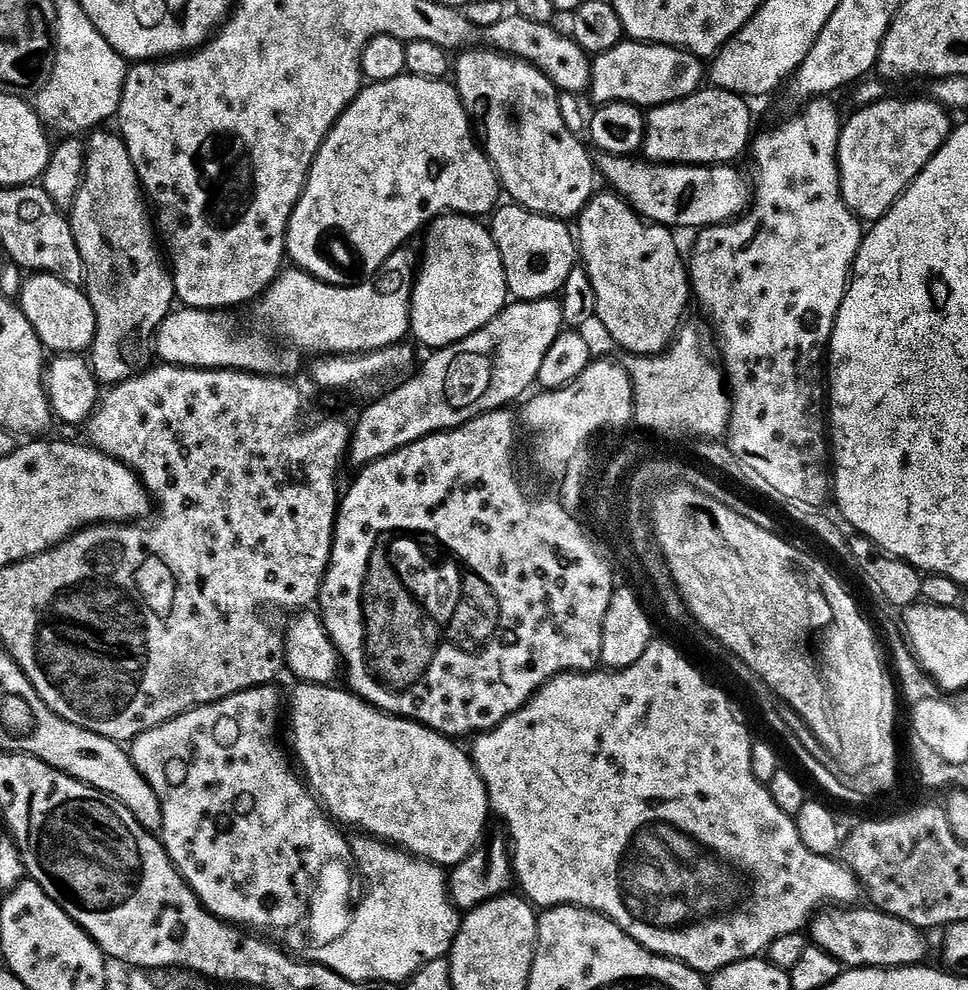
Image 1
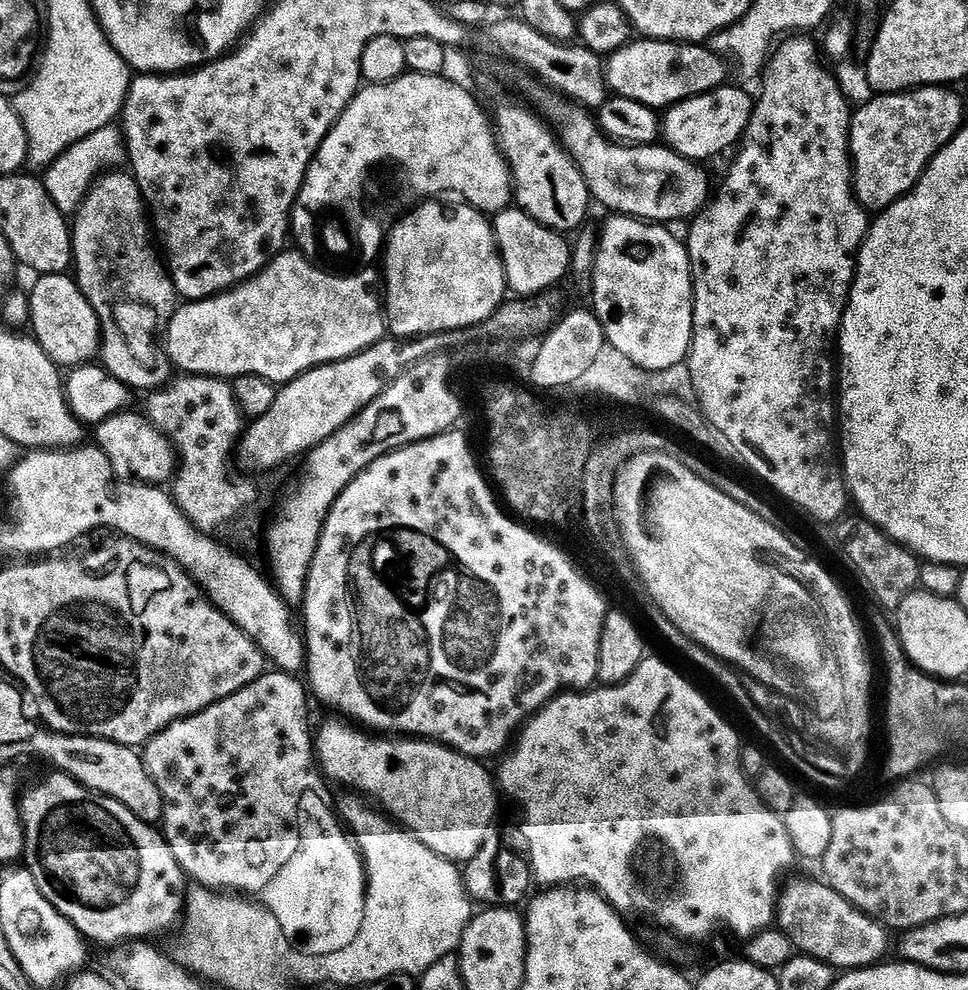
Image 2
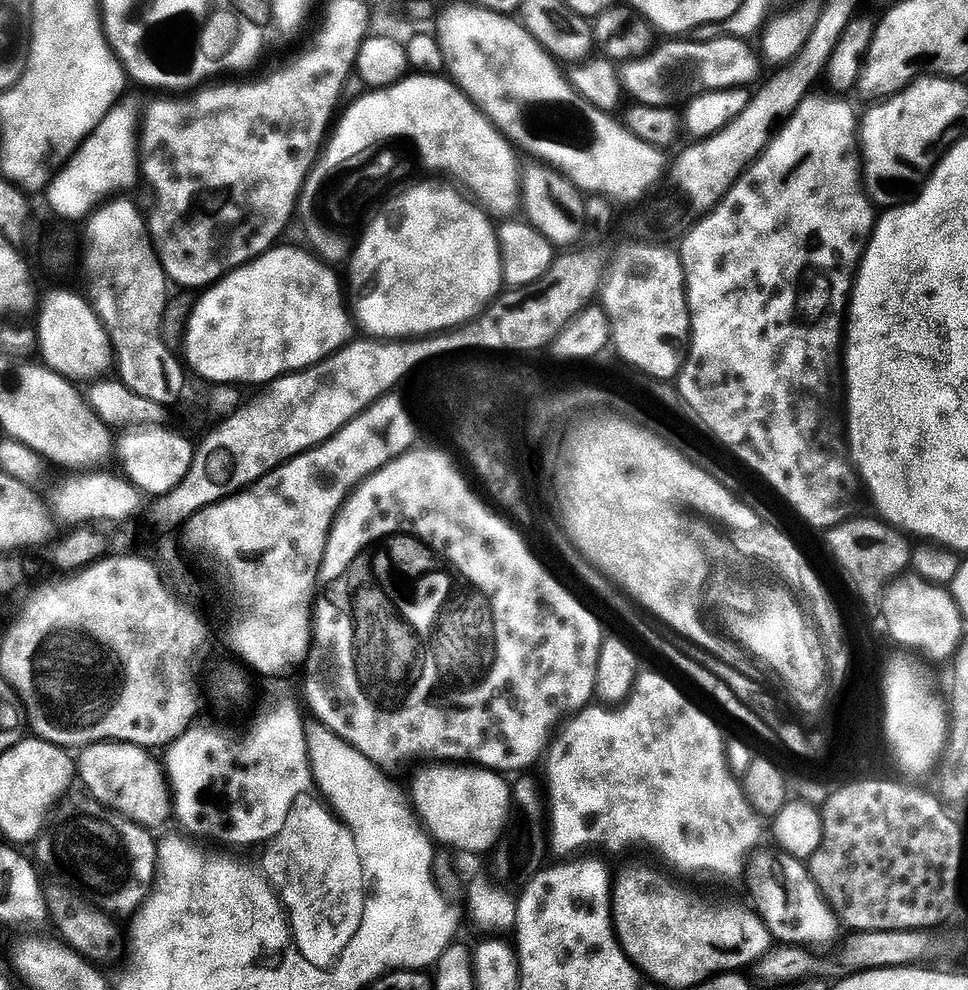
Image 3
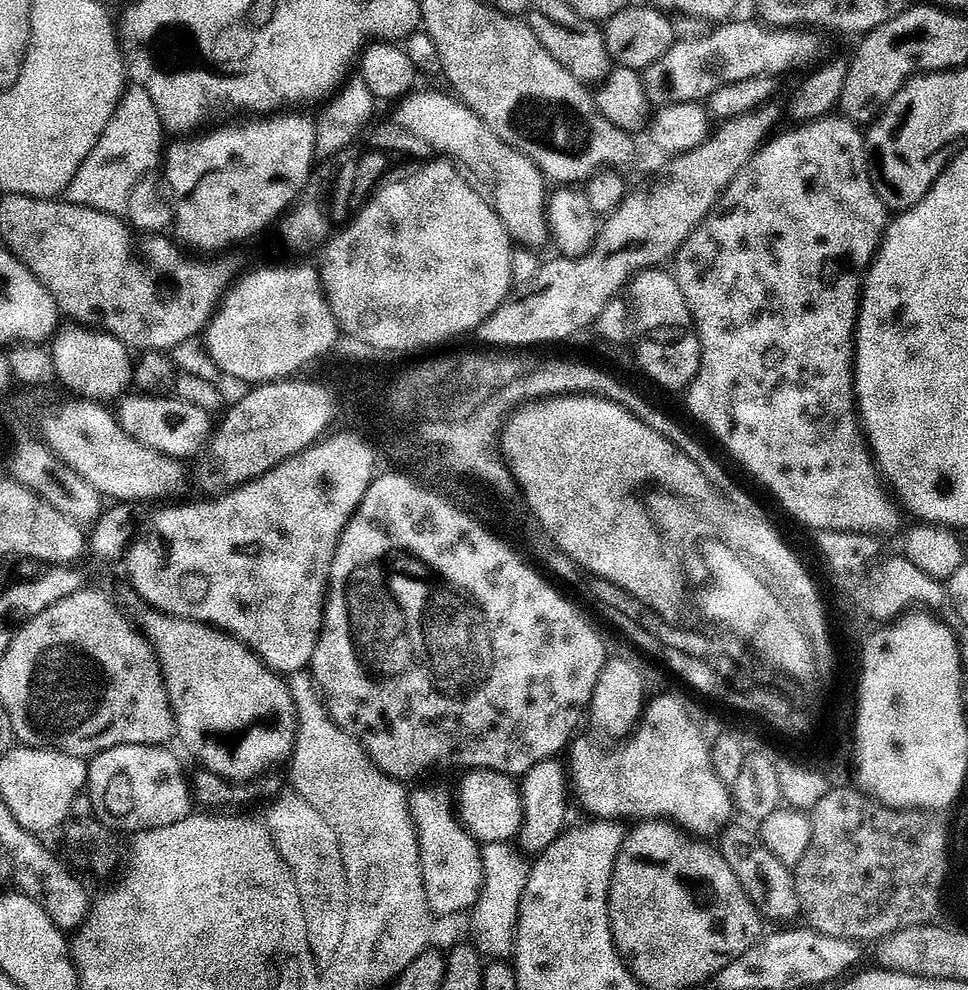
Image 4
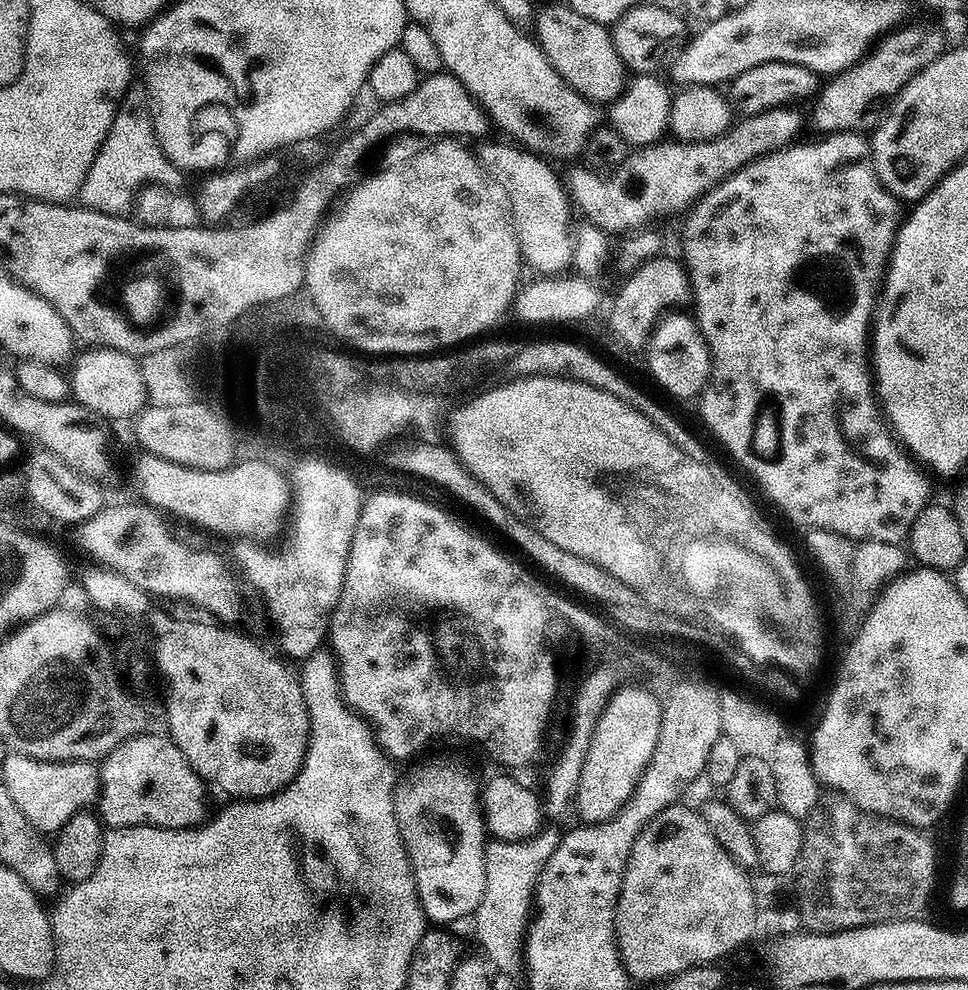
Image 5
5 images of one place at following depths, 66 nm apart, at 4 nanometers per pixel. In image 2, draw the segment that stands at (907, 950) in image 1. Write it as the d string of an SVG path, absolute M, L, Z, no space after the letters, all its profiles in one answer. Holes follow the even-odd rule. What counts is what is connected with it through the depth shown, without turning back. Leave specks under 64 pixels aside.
M792 880L783 885L778 896L779 931L788 935L797 953L821 960L835 970L871 968L881 963L891 948L893 951L893 933L846 902L828 883L817 880Z

